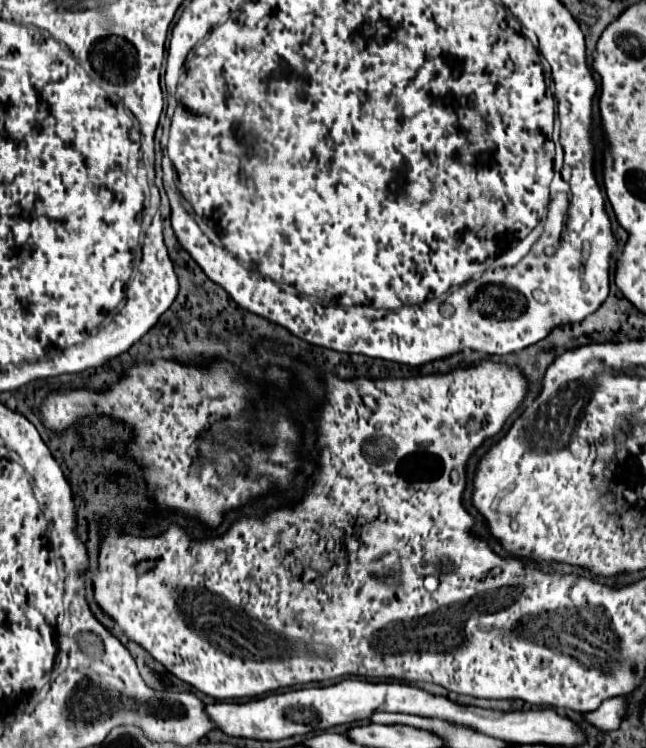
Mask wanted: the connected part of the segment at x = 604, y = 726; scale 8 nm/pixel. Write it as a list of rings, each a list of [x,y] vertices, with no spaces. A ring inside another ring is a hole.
[[[625,696],[605,700],[595,712],[585,714],[585,718],[601,730],[617,730],[621,726],[621,722],[625,720],[625,716],[627,716],[627,698]]]

